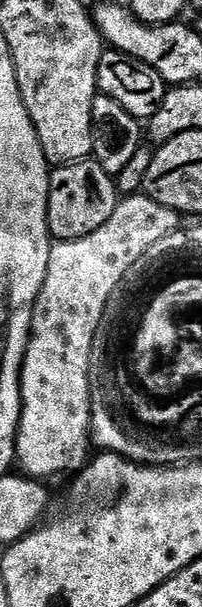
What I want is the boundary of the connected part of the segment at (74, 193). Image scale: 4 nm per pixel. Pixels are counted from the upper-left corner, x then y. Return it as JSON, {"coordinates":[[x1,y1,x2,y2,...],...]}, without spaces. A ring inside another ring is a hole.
{"coordinates":[[87,160,53,167,48,188,48,228,51,239,71,242,80,240,80,236,88,236,88,232,96,232,96,228,104,228,108,216,116,212,119,201,115,175,104,172,98,162]]}

